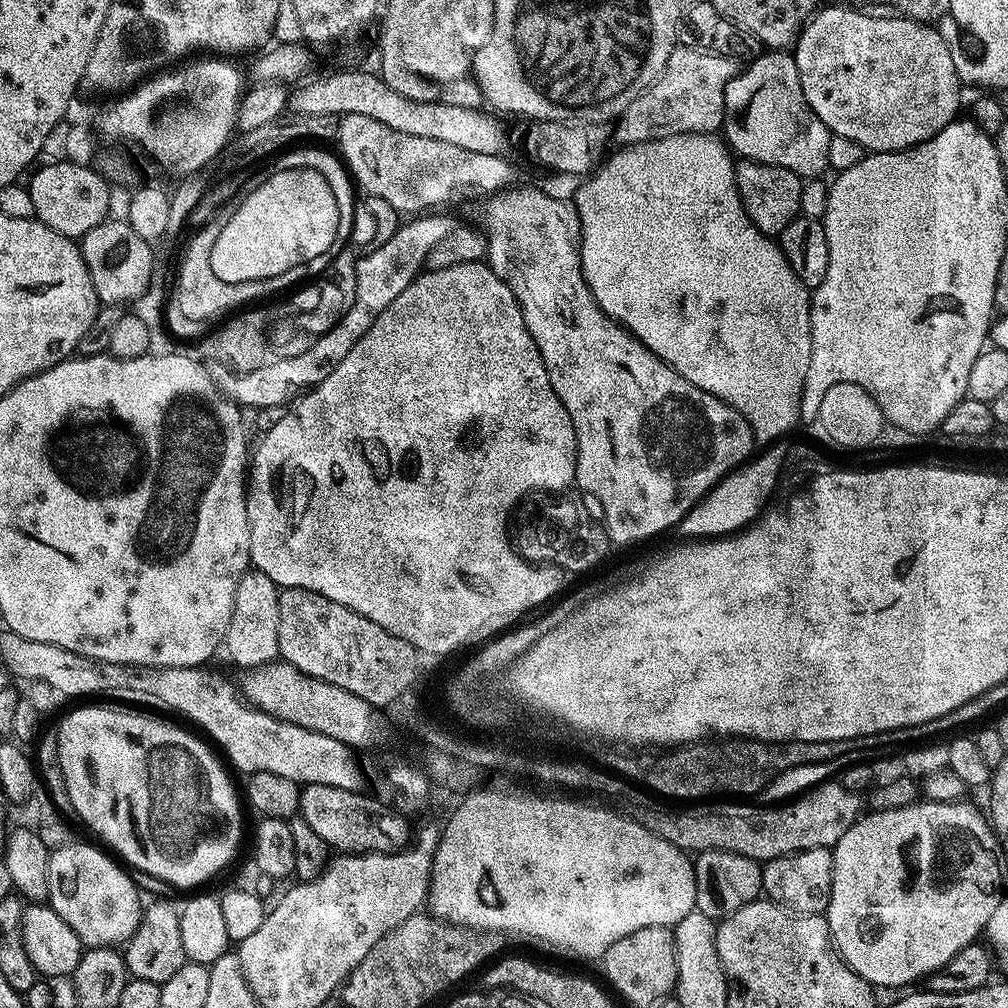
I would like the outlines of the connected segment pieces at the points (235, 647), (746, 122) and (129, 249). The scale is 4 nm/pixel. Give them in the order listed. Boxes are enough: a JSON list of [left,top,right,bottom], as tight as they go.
[[222,570,280,669],[723,50,832,178],[79,218,153,305]]

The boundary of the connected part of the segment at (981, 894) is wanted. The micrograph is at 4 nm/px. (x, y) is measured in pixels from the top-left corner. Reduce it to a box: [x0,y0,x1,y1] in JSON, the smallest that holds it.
[826,799,1004,988]

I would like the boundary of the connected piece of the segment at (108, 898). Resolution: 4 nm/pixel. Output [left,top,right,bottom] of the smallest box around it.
[47,842,142,948]

